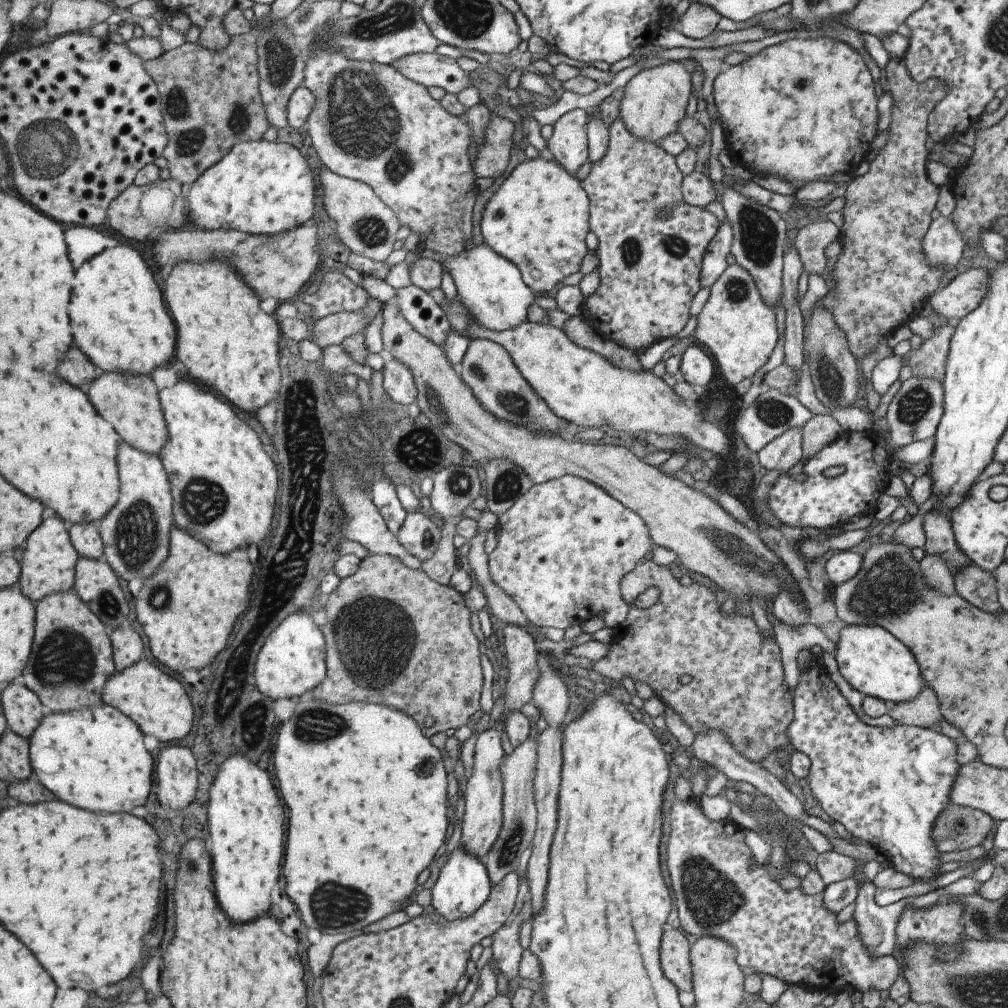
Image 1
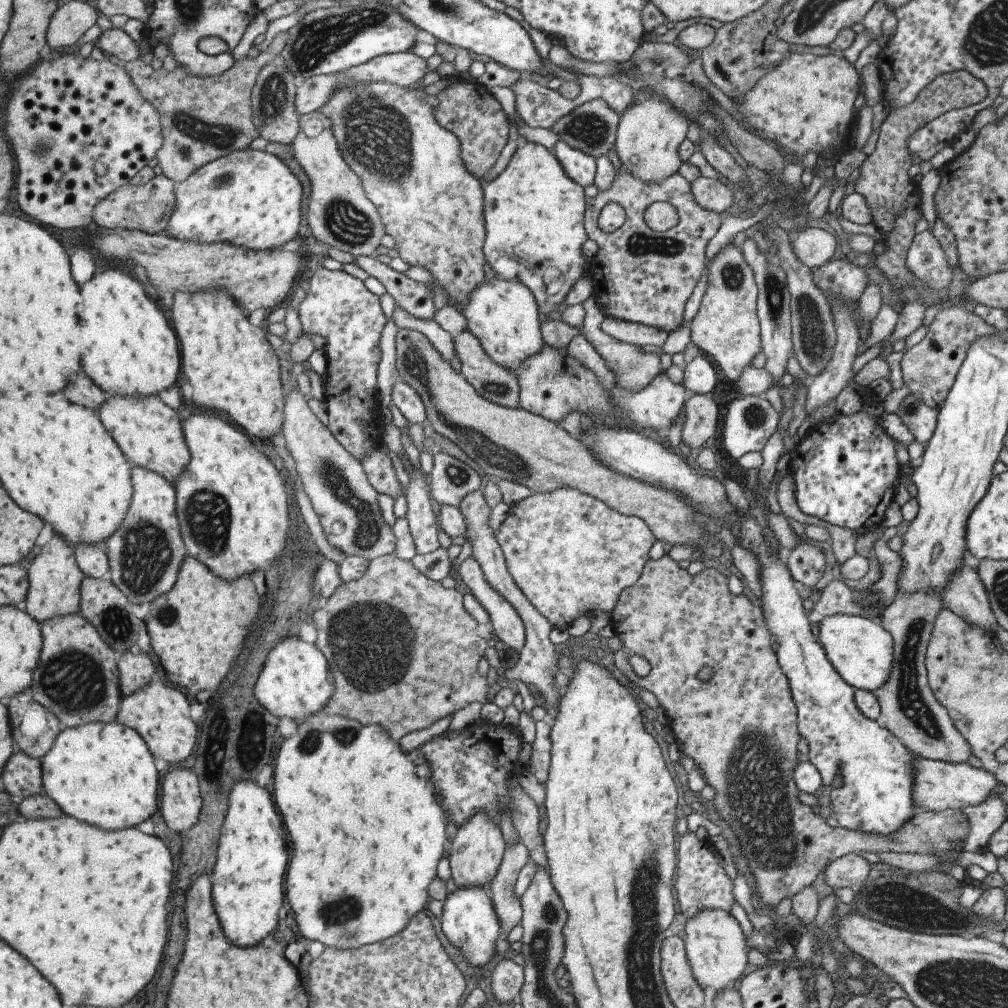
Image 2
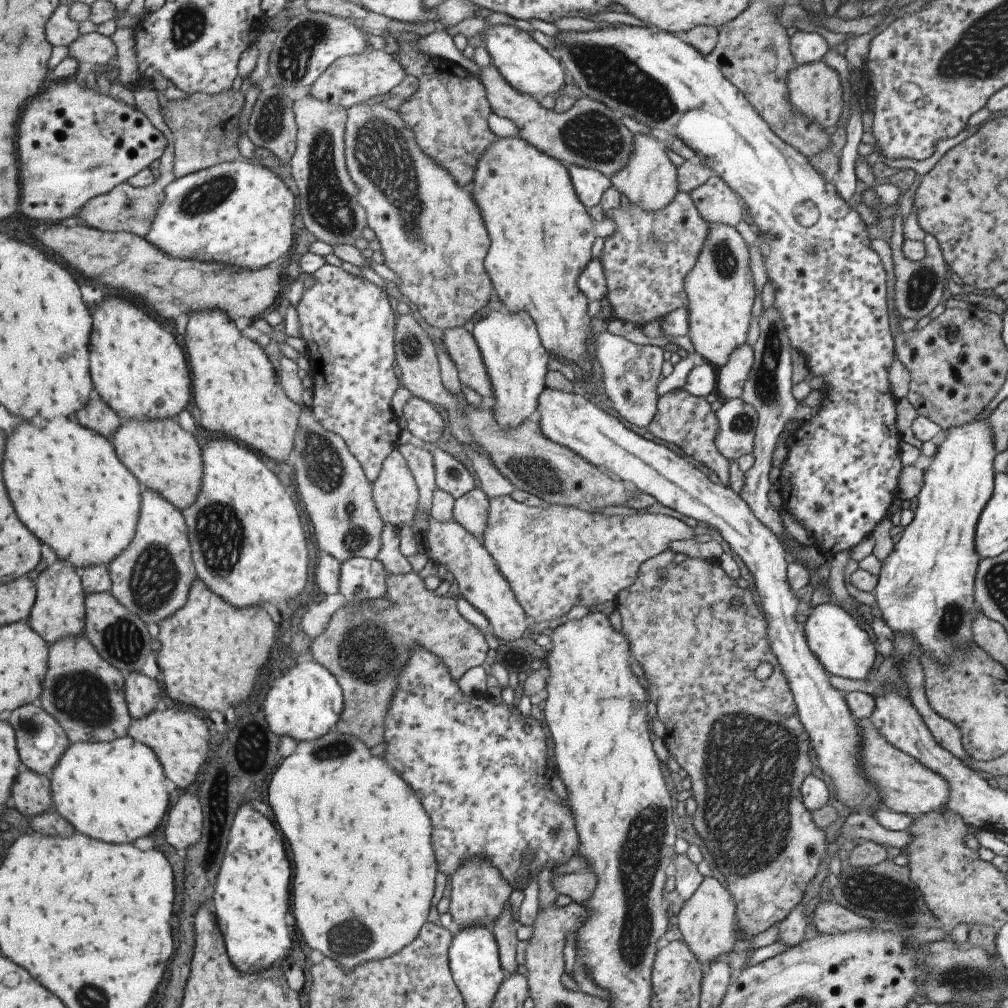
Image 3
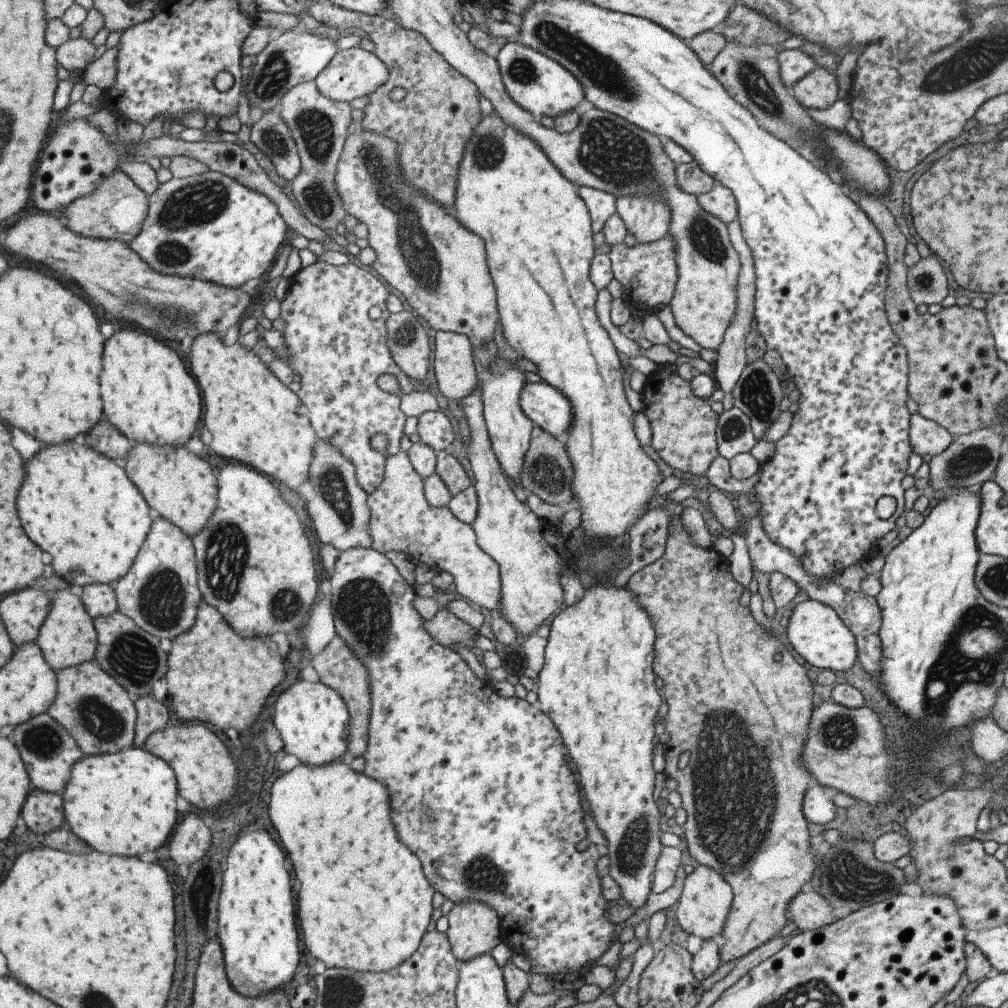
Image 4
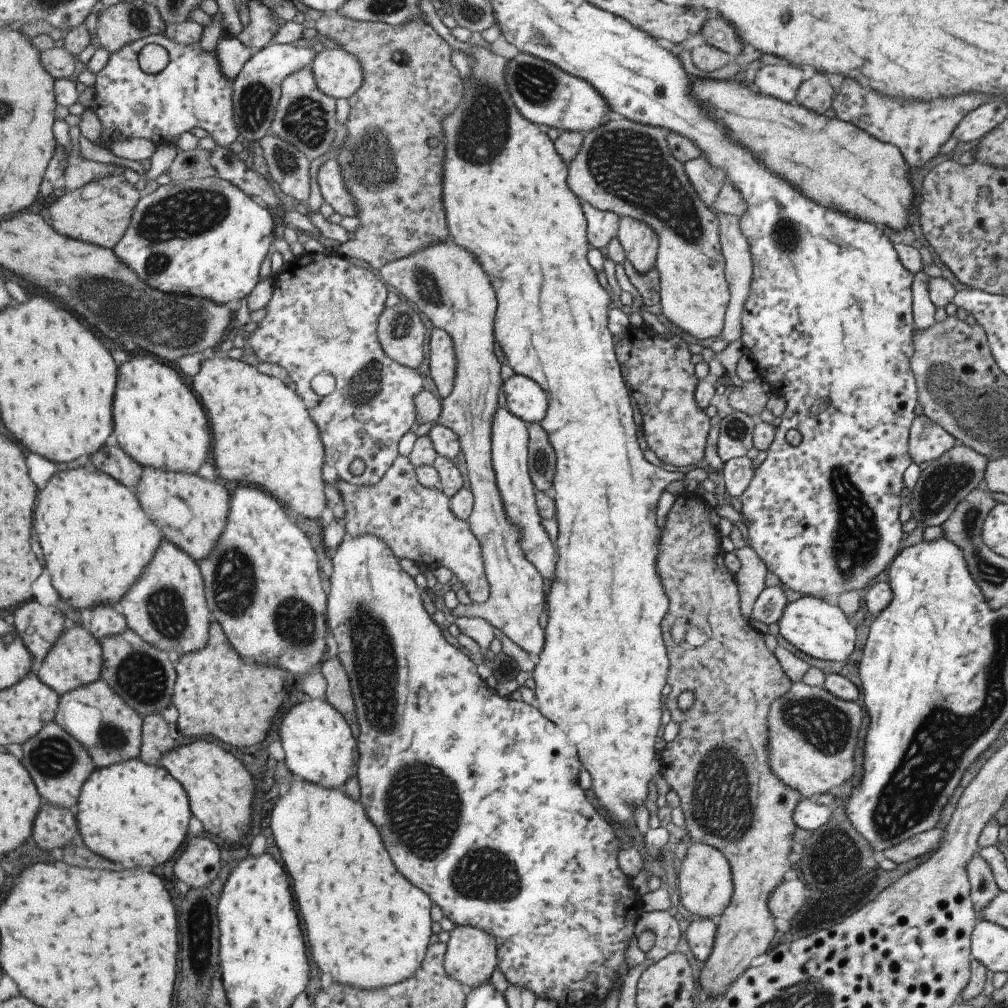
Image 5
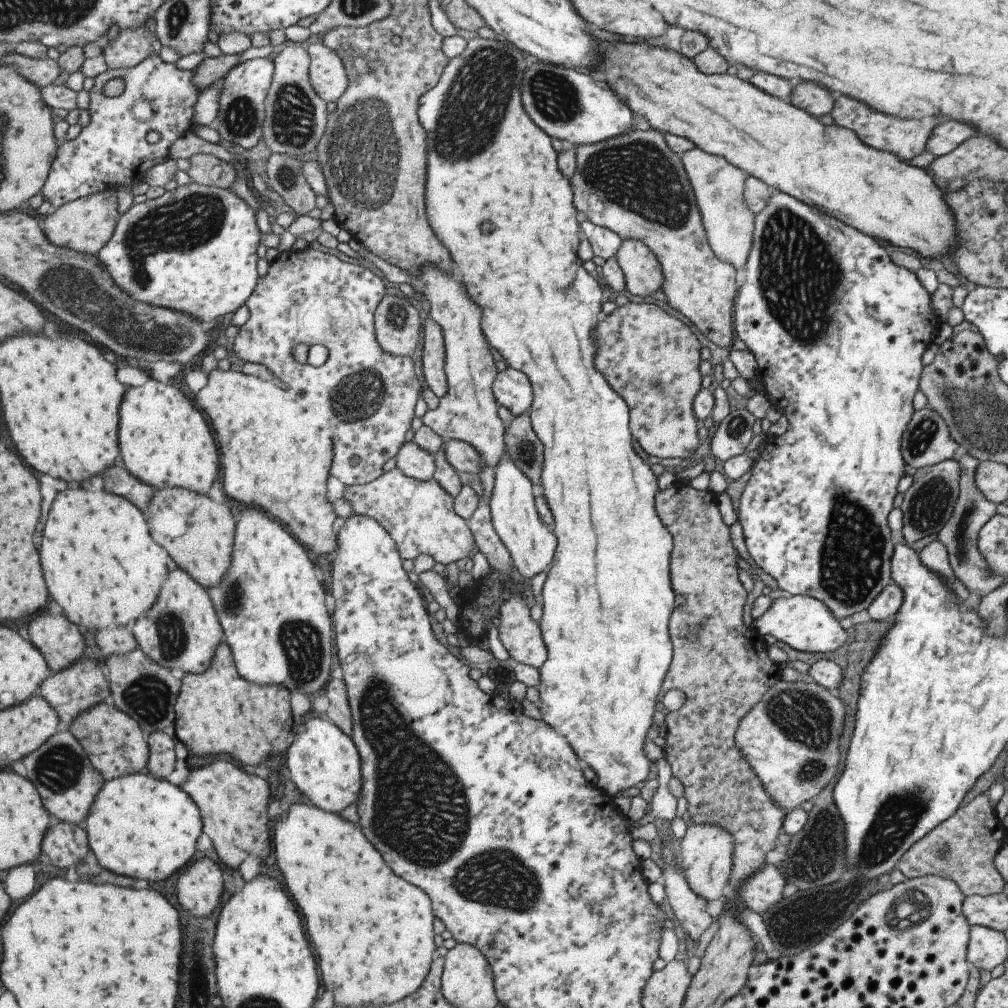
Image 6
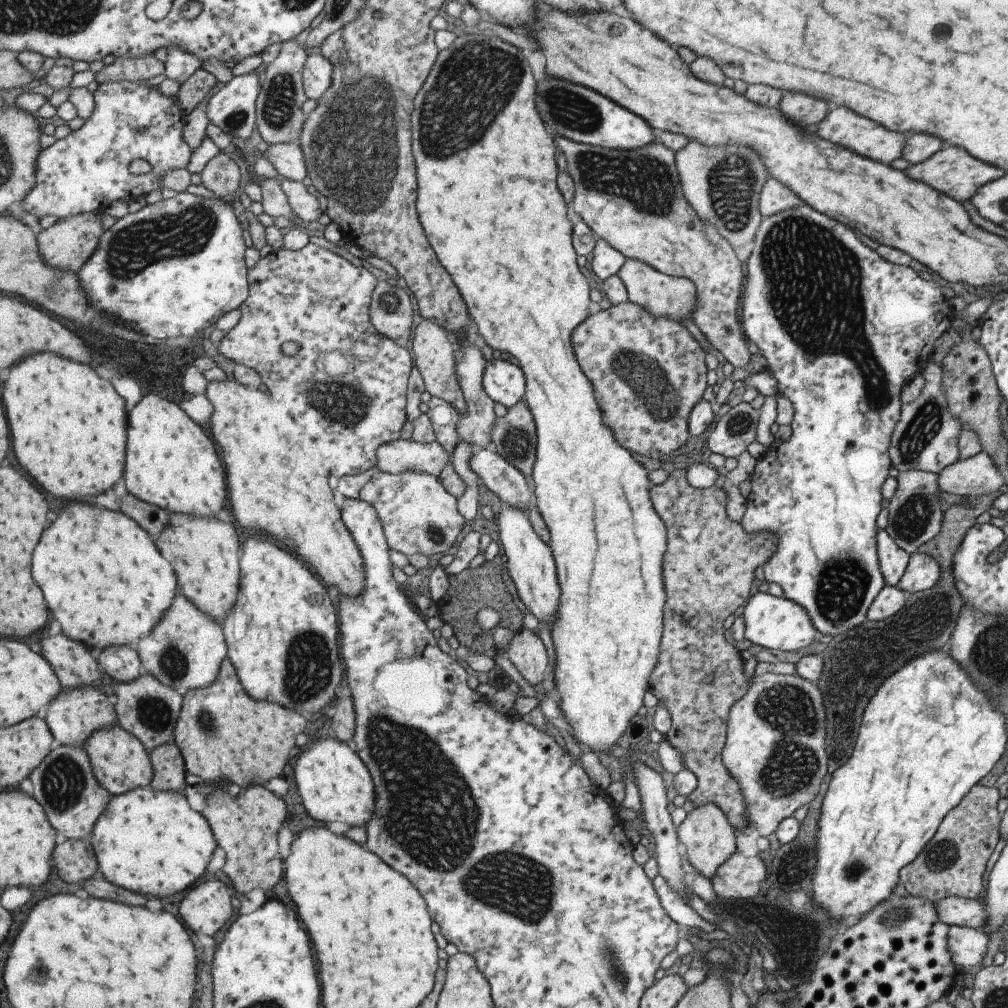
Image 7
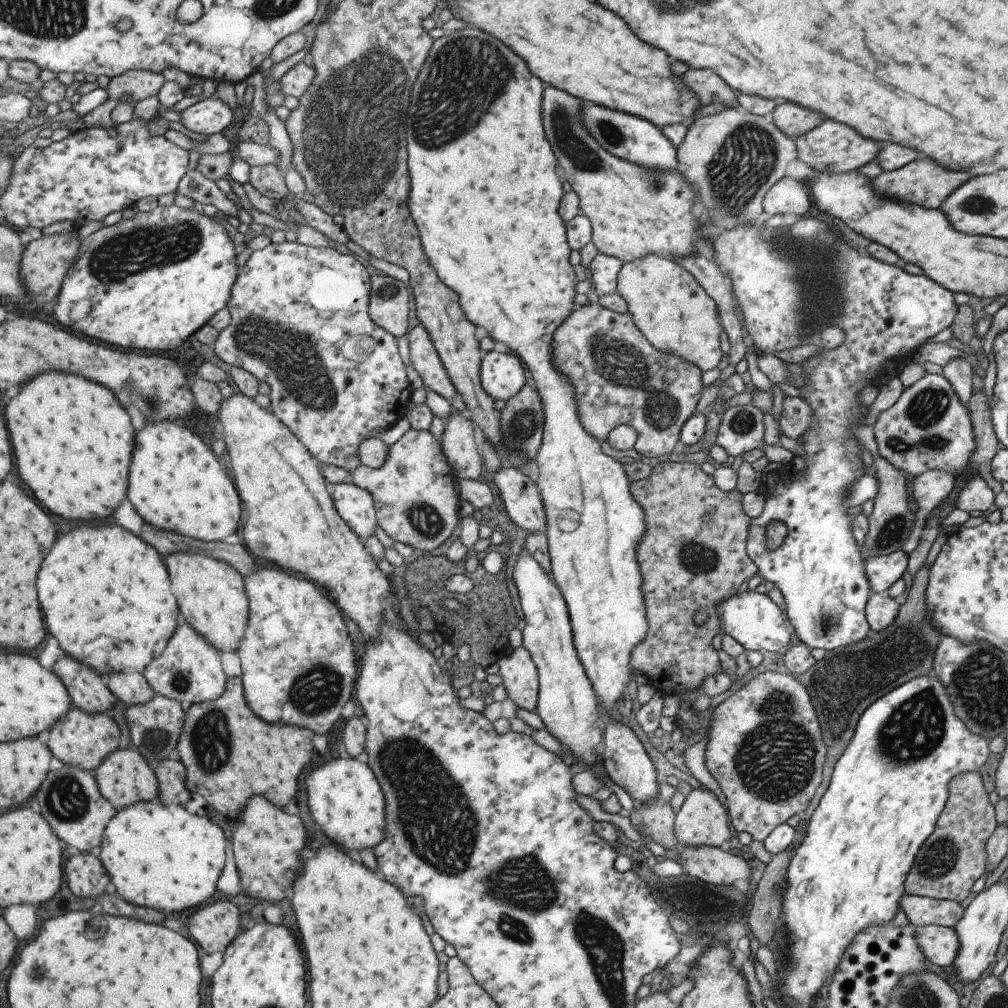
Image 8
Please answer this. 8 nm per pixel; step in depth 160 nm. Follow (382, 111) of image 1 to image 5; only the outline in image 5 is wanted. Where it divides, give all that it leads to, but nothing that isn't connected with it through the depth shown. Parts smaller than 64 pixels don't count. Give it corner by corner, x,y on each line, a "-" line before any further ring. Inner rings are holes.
335,159
326,160
316,173
322,198
339,216
357,216
354,200
343,186
339,166
-
447,240
443,243
435,243
424,249
419,249
409,257
403,257
390,263
385,263
377,268
379,276
383,277
383,282
388,284
389,289
397,290
403,294
405,300
413,302
421,314
427,316
427,320
432,326
443,329
451,339
454,359
454,377
450,393
443,397
440,403
440,411
436,419
421,422
414,434
416,437
426,435
433,425
447,427
455,433
460,444
460,450
465,458
465,470
467,470
468,489
472,494
472,509
466,521
469,530
479,541
482,554
484,573
489,586
488,598
483,603
460,604
450,610
453,618
480,617
486,620
492,627
498,628
515,646
519,646
527,654
539,654
544,643
544,631
539,627
537,618
544,604
542,576
529,564
518,547
518,531
503,512
502,502
495,484
494,472
490,459
490,436
492,416
497,407
497,394
502,385
499,375
500,364
493,353
493,334
491,334
491,324
493,324
493,314
495,314
495,296
489,286
487,276
481,272
479,264
471,254
461,250
453,241

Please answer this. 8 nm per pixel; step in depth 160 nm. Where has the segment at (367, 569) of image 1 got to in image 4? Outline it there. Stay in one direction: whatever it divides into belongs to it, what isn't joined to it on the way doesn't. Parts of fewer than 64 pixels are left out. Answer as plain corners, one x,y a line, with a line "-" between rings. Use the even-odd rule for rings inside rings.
439,608
431,621
424,620
424,627
433,640
446,647
451,646
451,642
455,642
470,649
475,647
471,636
479,635
469,625
455,618
446,608
-
337,634
321,654
312,657
311,664
320,674
321,682
334,690
345,703
348,710
349,758
360,756
366,750
366,744
369,742
370,681
366,668

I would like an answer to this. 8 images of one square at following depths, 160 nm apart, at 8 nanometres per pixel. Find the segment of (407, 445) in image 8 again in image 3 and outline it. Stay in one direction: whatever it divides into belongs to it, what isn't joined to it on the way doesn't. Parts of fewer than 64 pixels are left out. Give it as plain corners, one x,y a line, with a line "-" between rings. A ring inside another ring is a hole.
395,448
383,463
377,480
371,482
372,501
378,510
382,524
389,524
397,532
398,527
414,526
414,513
418,510
418,488
414,478
407,468
406,460
-
429,516
426,518
426,523
428,524
426,532
427,558
435,565
443,566
453,574
460,592
459,596
483,614
488,624
491,624
491,630
496,638
507,641
521,638
528,626
528,620
481,540
467,532
453,519
437,522

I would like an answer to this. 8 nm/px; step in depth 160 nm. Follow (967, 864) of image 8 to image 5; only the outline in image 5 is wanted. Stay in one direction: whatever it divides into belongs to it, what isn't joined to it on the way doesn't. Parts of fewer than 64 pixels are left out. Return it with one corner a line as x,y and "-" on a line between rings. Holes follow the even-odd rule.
935,828
917,833
905,839
903,842
888,848
881,853
882,858
892,860
895,864
907,862
911,858
923,856
933,852
942,843
942,836
945,834
945,828

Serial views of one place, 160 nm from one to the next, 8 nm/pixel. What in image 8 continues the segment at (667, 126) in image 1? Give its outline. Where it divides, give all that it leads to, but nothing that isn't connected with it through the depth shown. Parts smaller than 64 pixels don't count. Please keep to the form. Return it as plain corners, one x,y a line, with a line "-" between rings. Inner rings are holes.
647,254
623,263
616,277
616,292
625,300
633,324
653,348
697,366
701,373
721,362
721,326
715,304
697,280
671,258

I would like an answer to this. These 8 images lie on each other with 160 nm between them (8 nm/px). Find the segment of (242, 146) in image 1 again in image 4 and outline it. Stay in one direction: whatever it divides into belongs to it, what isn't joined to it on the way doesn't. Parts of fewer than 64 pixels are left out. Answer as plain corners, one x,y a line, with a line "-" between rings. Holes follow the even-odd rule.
209,170
202,175
184,179
172,177
166,183
161,183
150,195
150,210
141,232
129,245
143,260
147,260
151,268
164,275
191,277
230,289
239,289
249,280
259,278
270,270
279,250
285,244
289,229
290,226
281,216
278,205
270,198
219,171

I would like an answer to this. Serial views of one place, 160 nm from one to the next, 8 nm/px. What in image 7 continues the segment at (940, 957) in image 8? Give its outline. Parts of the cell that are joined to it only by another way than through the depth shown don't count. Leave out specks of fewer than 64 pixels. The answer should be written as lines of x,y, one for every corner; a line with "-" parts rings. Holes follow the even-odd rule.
948,925
946,932
946,949
951,962
957,966
967,968
979,964
985,954
988,938
979,929
965,926

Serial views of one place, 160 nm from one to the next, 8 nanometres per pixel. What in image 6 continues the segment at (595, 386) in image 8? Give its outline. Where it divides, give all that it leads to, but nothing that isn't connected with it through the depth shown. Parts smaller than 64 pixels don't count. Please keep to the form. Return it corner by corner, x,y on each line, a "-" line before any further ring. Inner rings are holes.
629,301
621,307
615,307
615,310
611,314
599,314
599,320
595,323
595,328
591,330
591,338
595,340
595,354
593,354
593,366
595,366
595,370
605,378
605,382
619,394
624,400
624,403
627,404
627,408
629,408
629,432
631,432
631,438
641,446
643,452
647,452
648,456
657,456
657,458
685,458
691,456
697,449
697,445
701,442
697,439
696,430
699,423
693,416
692,402
701,388
701,375
697,371
697,366
699,366
700,361
699,350
702,348
697,338
691,333
691,330
679,318
667,314
667,312
664,312
655,304

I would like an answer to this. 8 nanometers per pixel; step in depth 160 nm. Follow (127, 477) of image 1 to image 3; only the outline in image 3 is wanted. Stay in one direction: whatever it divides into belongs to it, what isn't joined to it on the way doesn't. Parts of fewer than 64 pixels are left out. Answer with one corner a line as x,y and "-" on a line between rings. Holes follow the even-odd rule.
144,489
138,534
131,546
109,564
114,597
147,624
159,626
187,606
198,572
186,516
166,497

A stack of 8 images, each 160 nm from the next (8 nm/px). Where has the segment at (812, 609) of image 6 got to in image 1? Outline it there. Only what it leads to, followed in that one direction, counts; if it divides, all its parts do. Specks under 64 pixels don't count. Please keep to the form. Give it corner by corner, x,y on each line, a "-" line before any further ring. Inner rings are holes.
843,625
832,652
841,676
864,696
898,703
912,699
922,687
920,667
912,652
879,625

